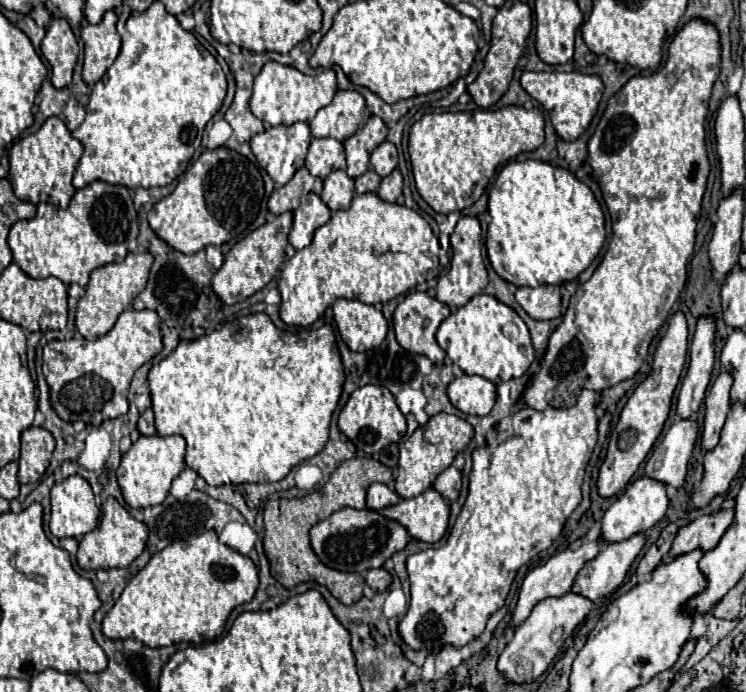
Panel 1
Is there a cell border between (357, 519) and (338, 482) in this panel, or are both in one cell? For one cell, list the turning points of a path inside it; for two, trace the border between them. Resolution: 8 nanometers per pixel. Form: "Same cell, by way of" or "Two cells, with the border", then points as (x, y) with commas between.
Two cells, with the border (314, 553), (309, 539), (309, 531), (314, 524), (329, 518), (334, 512), (345, 507), (355, 508), (356, 510), (363, 510), (366, 507)

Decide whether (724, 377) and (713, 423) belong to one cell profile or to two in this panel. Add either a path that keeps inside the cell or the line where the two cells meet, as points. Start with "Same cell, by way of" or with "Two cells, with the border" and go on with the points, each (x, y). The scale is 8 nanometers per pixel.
Same cell, by way of (718, 400)

